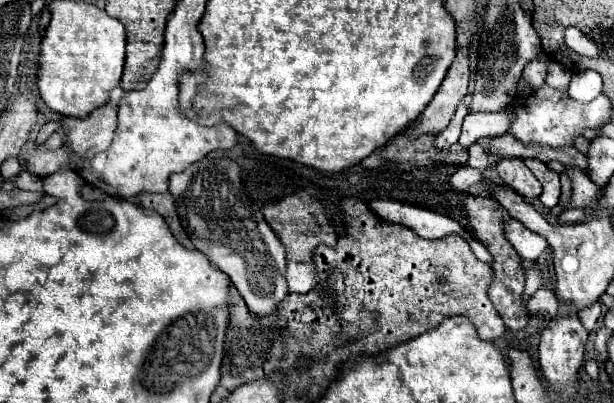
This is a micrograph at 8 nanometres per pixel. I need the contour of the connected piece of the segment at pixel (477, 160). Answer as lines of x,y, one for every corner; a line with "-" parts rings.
474,143
468,149
468,161
462,167
476,167
476,169
484,171
486,165
488,165
488,153
486,153
486,149
480,143

